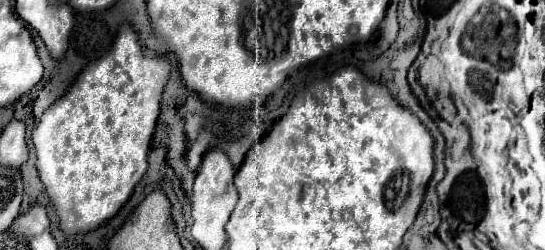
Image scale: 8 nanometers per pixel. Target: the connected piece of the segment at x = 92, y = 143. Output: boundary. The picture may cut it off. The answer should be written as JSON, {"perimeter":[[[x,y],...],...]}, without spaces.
{"perimeter":[[[123,25],[111,53],[87,65],[71,89],[57,99],[33,129],[37,151],[37,171],[45,191],[55,205],[59,227],[63,233],[87,233],[117,215],[123,203],[131,197],[133,187],[147,171],[147,153],[151,135],[159,117],[159,99],[169,77],[169,61],[145,57],[139,35],[131,25]]]}

